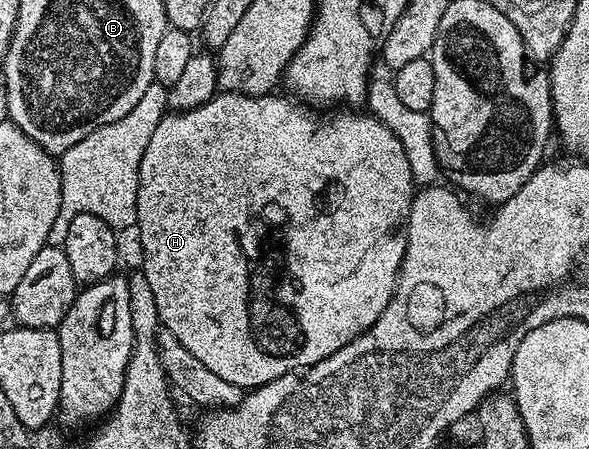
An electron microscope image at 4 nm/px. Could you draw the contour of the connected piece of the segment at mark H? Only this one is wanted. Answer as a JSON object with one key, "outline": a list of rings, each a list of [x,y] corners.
{"outline":[[[223,91],[204,106],[196,106],[187,112],[171,111],[162,117],[156,130],[152,130],[138,175],[136,233],[142,243],[140,271],[148,278],[148,287],[156,297],[161,327],[172,330],[172,334],[180,338],[184,350],[200,358],[212,374],[243,390],[264,386],[297,368],[310,368],[348,346],[348,342],[378,321],[394,297],[394,287],[398,284],[398,271],[402,269],[406,249],[406,224],[416,195],[404,146],[375,115],[362,110],[334,110],[331,116],[317,116],[309,103],[289,95],[278,95],[246,96],[242,92]]]}

